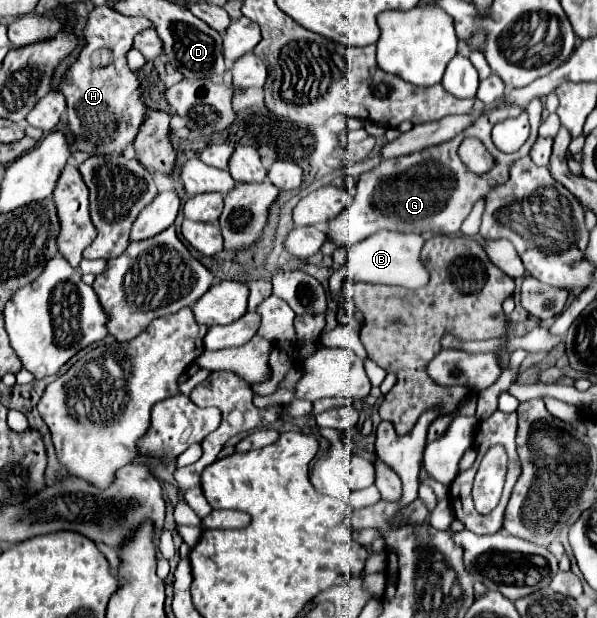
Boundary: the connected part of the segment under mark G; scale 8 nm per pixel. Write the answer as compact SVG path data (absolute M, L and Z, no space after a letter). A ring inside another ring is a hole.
M532 99L526 109L520 109L516 105L508 103L498 103L490 111L478 115L468 129L460 131L454 139L444 141L440 145L428 147L418 153L410 153L404 157L398 157L396 161L382 161L378 167L374 167L368 173L362 173L358 179L358 191L352 199L352 203L330 221L328 225L328 241L334 243L338 249L350 249L352 245L364 241L366 237L374 235L376 231L388 229L388 231L400 231L400 233L424 233L424 231L434 231L434 233L458 233L462 221L468 217L472 205L484 197L494 185L502 185L508 181L508 171L514 161L524 157L536 137L538 137L538 127L542 121L542 103L540 99ZM522 111L528 113L530 117L530 137L528 141L516 151L516 153L502 153L494 147L490 139L490 131L498 121L504 121L508 117L518 117ZM464 137L476 137L484 141L484 147L490 151L494 157L494 165L486 173L474 173L466 169L458 157L458 145L462 143Z

